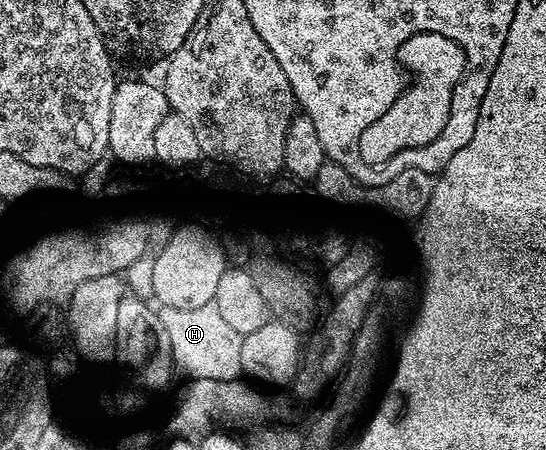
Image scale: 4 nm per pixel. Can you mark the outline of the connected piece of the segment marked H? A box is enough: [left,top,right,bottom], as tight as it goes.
[159,305,242,382]

